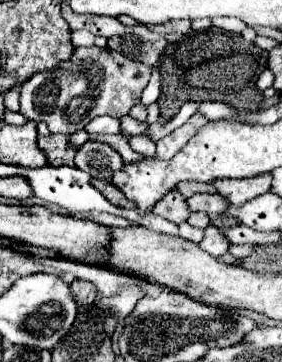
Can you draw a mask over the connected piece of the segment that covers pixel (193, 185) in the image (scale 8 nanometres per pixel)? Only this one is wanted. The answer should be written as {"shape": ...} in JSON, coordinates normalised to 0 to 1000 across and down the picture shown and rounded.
{"shape":[[[649,500],[628,511],[642,522],[642,533],[762,533],[762,511],[755,506],[706,506],[706,500]]]}

